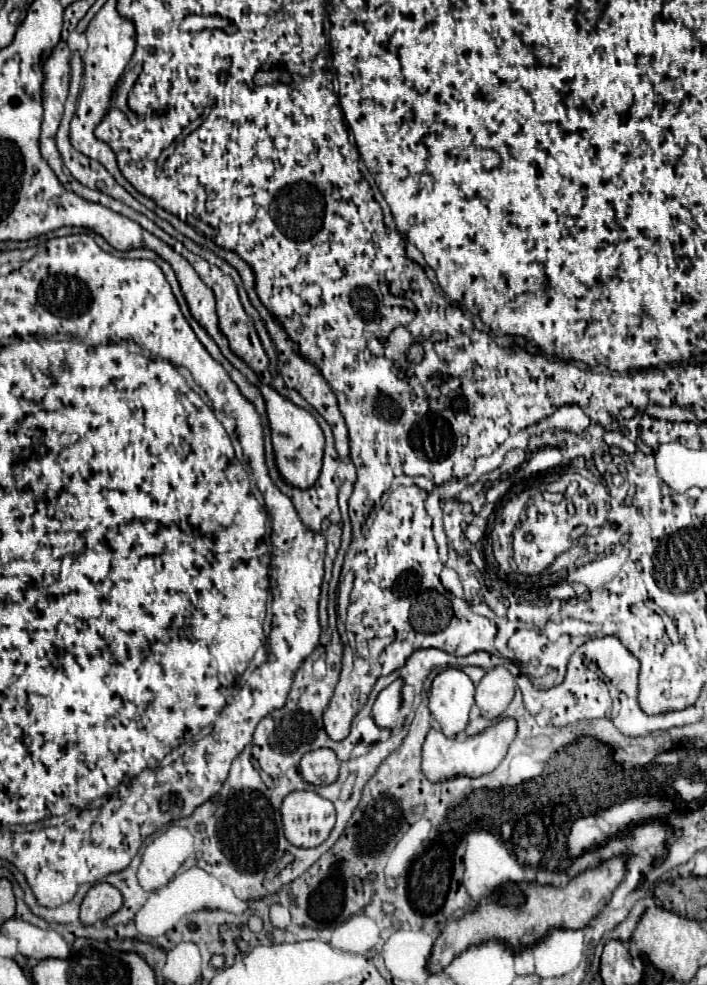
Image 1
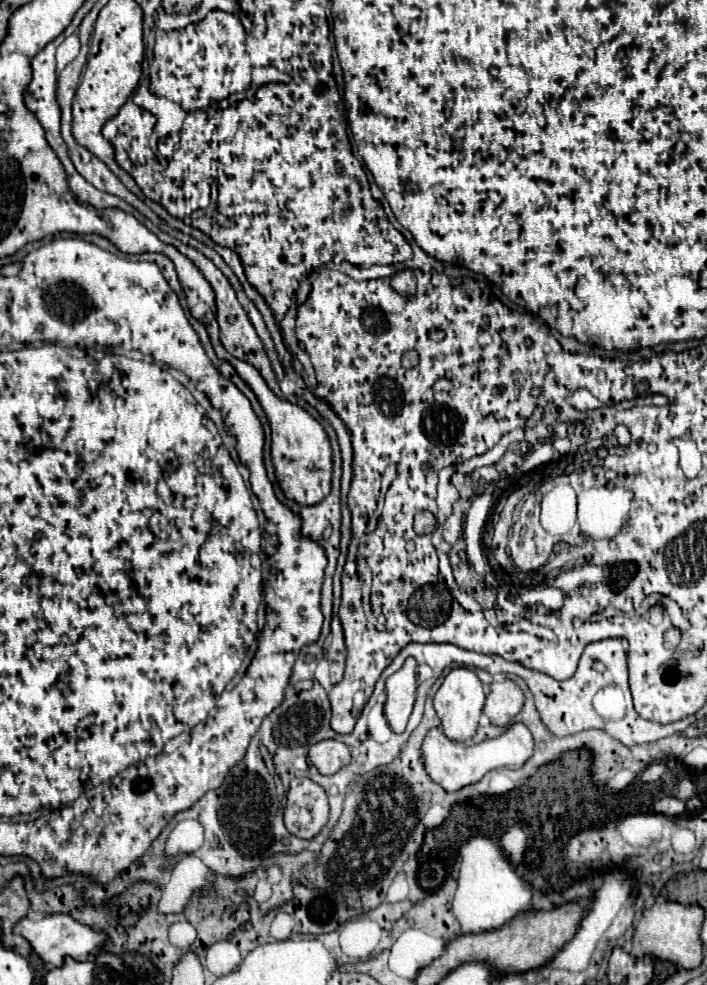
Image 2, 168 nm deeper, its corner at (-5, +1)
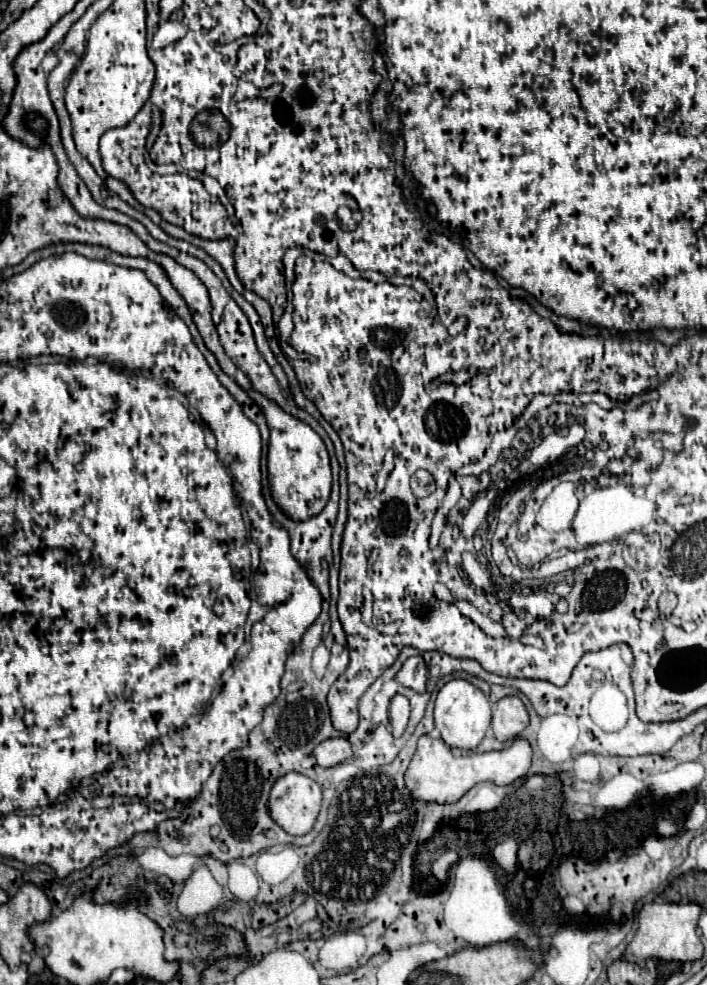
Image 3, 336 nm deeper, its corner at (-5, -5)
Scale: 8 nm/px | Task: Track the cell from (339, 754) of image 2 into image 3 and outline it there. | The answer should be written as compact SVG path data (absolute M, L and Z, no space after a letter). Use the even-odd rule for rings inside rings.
M332 737L332 739L322 741L314 749L314 757L320 767L334 767L334 765L350 759L352 749L350 749L350 743L346 737Z

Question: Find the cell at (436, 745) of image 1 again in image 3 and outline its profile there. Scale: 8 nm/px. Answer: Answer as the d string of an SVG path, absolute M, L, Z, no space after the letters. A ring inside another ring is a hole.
M422 735L418 739L418 749L410 761L410 767L404 775L404 783L414 799L428 803L456 803L468 789L472 789L482 781L490 781L494 785L514 783L516 779L528 773L530 759L532 759L532 749L530 743L524 739L516 739L510 747L500 751L462 755L456 753L452 747L448 747L440 737Z

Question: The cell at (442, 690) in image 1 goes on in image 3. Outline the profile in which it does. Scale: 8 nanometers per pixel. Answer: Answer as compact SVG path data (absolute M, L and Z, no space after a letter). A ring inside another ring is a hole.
M462 679L448 681L438 691L438 697L434 703L434 723L446 745L450 745L454 749L472 751L480 745L480 741L484 739L484 733L490 725L490 701L478 687L474 687L468 681L462 681Z

